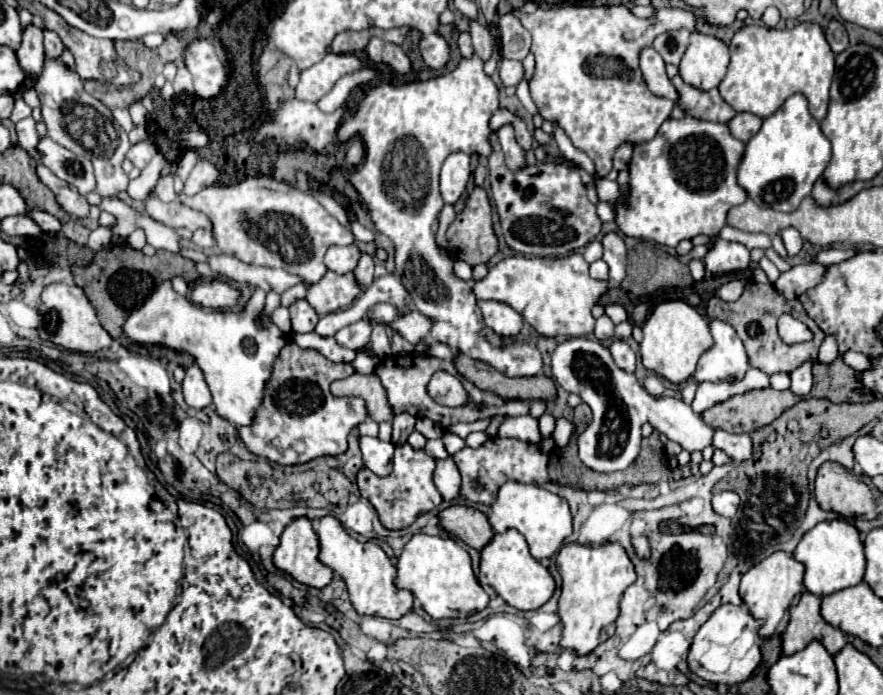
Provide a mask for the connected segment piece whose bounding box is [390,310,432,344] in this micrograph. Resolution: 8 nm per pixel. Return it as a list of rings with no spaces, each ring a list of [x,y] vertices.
[[[414,310],[408,316],[400,316],[398,320],[390,322],[390,326],[394,330],[398,330],[408,342],[416,344],[420,338],[424,338],[430,332],[432,322],[430,322],[430,318],[424,318],[418,310]]]

